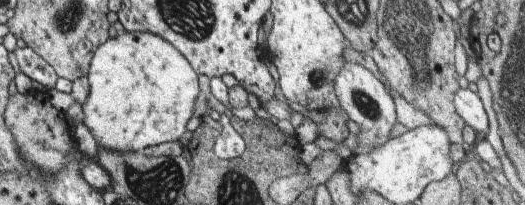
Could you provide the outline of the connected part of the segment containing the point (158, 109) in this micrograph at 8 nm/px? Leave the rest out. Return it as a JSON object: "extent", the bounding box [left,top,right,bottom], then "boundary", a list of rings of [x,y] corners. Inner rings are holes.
{"extent":[82,32,200,152],"boundary":[[[125,32],[123,35],[117,35],[115,39],[105,41],[105,43],[95,51],[86,78],[88,79],[90,91],[87,100],[82,104],[82,123],[87,126],[87,129],[91,132],[93,138],[95,138],[99,148],[113,152],[140,152],[150,146],[179,141],[180,137],[186,131],[187,122],[193,116],[193,106],[200,94],[198,74],[193,70],[189,61],[187,61],[187,59],[167,41],[164,41],[161,37],[150,32]]]}

